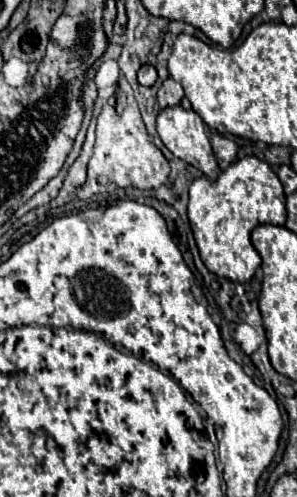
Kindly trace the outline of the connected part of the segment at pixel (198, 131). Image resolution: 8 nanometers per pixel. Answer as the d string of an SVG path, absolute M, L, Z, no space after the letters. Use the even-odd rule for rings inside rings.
M176 106L176 108L166 108L158 114L158 120L156 120L156 130L164 142L164 146L180 160L192 164L194 168L202 170L210 180L216 180L216 174L218 174L218 164L216 164L216 156L212 152L212 146L210 146L210 140L208 140L208 134L206 134L206 126L202 122L202 118L194 112L194 110L184 110L182 106Z

